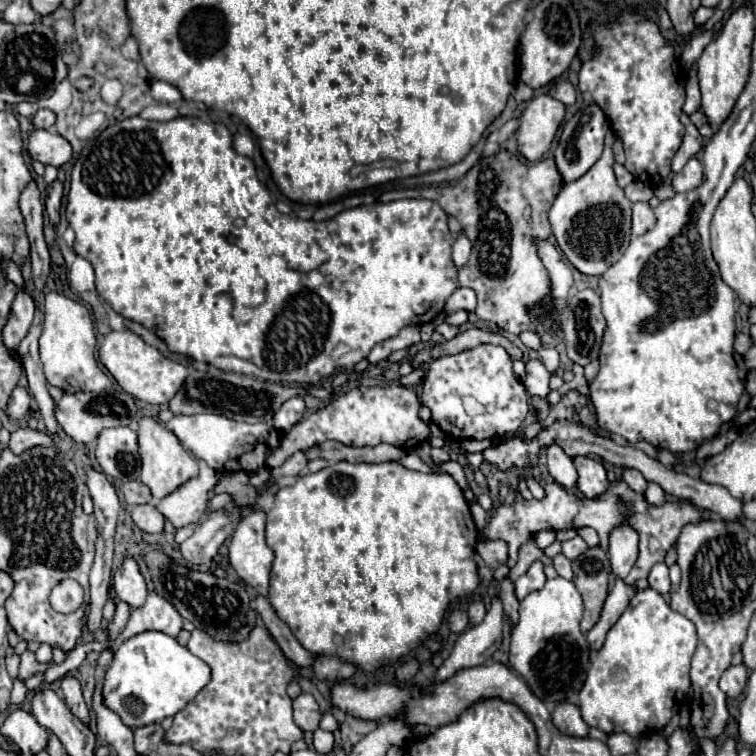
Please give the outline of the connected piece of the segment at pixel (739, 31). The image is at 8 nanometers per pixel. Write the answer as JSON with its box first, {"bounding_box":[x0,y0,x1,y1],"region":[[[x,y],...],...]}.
{"bounding_box":[699,6,755,128],"region":[[[749,6],[737,8],[717,38],[703,50],[699,58],[699,86],[701,86],[701,106],[709,120],[711,128],[719,128],[733,112],[751,72],[751,44],[753,44],[753,30],[755,30],[755,16]]]}

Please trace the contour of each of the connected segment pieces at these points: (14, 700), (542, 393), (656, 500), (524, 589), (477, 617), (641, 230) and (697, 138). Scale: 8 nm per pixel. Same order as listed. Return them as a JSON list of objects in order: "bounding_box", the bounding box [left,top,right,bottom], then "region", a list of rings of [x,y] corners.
[{"bounding_box":[11,678,27,704],"region":[[[15,678],[13,680],[13,690],[11,690],[11,704],[21,704],[23,698],[25,698],[25,694],[27,694],[25,682],[19,680],[19,678]]]},{"bounding_box":[523,360,551,398],"region":[[[529,360],[527,362],[527,376],[525,376],[523,384],[525,384],[525,388],[531,396],[545,398],[551,392],[549,378],[551,378],[551,374],[543,366],[543,362],[539,362],[539,360]]]},{"bounding_box":[645,484,665,506],"region":[[[649,484],[647,492],[645,492],[645,500],[651,504],[651,506],[661,506],[665,502],[665,492],[661,490],[659,484]]]},{"bounding_box":[515,560,545,602],"region":[[[537,560],[529,566],[529,570],[519,578],[515,580],[515,594],[519,598],[519,602],[533,590],[541,590],[543,584],[545,584],[545,574],[543,574],[543,564]]]},{"bounding_box":[469,600,485,624],"region":[[[479,600],[479,602],[473,602],[471,606],[469,606],[469,622],[471,624],[479,624],[481,620],[483,620],[483,616],[485,616],[485,606],[483,606],[483,602]]]},{"bounding_box":[633,202,655,236],"region":[[[647,202],[633,204],[633,234],[641,236],[655,226],[655,214]]]},{"bounding_box":[673,114,705,174],"region":[[[681,114],[681,122],[683,122],[683,126],[685,126],[685,136],[683,136],[681,148],[677,150],[677,154],[675,154],[675,158],[673,158],[673,172],[675,172],[675,174],[681,172],[681,168],[687,164],[687,160],[693,158],[693,156],[697,156],[697,154],[703,150],[703,146],[705,146],[703,136],[701,136],[699,130],[693,126],[693,122],[689,120],[687,114]]]}]

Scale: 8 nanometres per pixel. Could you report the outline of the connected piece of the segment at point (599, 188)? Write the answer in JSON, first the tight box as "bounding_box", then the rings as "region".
{"bounding_box":[549,130,631,276],"region":[[[609,130],[605,138],[603,156],[591,166],[585,176],[565,184],[549,210],[551,230],[557,238],[559,248],[563,250],[567,260],[587,276],[601,276],[611,264],[615,264],[623,256],[625,248],[629,246],[631,202],[617,186],[611,168],[615,164],[613,142],[615,134]]]}

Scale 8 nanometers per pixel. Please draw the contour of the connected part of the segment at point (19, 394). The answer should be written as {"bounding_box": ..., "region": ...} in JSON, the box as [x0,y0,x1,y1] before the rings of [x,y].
{"bounding_box":[7,386,33,420],"region":[[[17,386],[9,398],[9,406],[7,406],[7,414],[13,418],[13,420],[21,420],[23,416],[27,416],[27,412],[31,410],[31,404],[33,404],[33,398],[29,394],[27,388],[23,386]]]}

